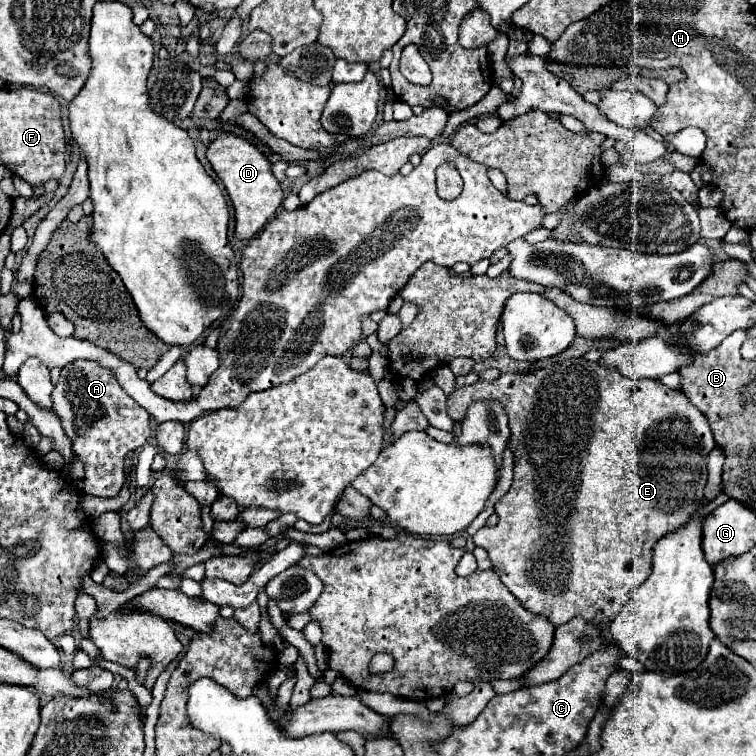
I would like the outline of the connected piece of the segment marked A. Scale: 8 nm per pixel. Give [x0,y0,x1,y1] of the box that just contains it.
[51,359,151,497]

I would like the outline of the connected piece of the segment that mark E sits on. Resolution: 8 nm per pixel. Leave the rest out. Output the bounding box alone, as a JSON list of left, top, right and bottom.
[447,357,715,625]

